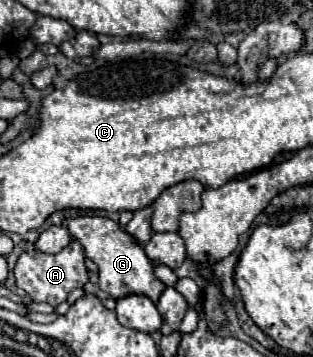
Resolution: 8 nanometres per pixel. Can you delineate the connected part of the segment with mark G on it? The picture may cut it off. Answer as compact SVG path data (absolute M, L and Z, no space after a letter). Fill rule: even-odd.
M83 215L77 219L67 219L65 227L73 235L73 239L81 241L81 245L85 247L85 255L97 265L101 273L99 287L105 293L109 293L113 299L123 299L127 295L145 295L153 303L159 301L165 285L155 277L153 263L143 253L143 247L139 243L133 243L133 239L125 235L125 231L119 231L119 223L103 217Z

